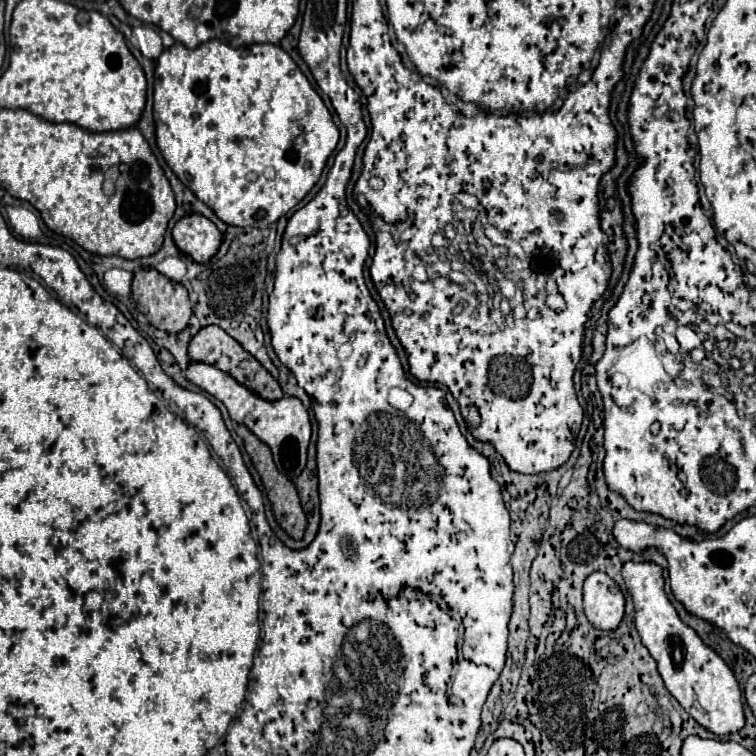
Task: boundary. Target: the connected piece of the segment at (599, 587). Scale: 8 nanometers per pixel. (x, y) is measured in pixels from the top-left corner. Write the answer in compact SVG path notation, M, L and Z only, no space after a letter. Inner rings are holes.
M593 572L585 580L583 596L585 616L595 628L611 632L619 626L625 614L625 598L619 586L605 572Z

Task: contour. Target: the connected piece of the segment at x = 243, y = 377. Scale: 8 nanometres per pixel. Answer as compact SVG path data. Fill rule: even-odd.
M205 326L201 328L191 344L189 344L189 358L193 362L207 362L207 364L213 364L215 368L227 372L229 376L233 376L241 386L249 388L251 392L255 392L257 396L261 396L263 400L269 400L269 402L275 402L275 400L281 400L283 398L283 392L277 384L277 380L249 354L243 350L243 346L239 342L235 342L225 330L217 328L217 326Z

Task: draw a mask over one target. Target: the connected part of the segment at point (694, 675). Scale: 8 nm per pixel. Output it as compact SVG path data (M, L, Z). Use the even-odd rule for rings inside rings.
M627 562L621 574L635 604L635 628L643 640L643 646L655 658L665 688L705 730L717 736L739 732L745 726L739 684L723 658L705 646L695 630L681 622L673 604L665 596L661 568L649 562Z

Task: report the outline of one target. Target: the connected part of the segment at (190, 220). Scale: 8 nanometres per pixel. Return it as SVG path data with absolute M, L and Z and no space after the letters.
M189 214L173 226L173 240L183 254L187 254L193 262L203 264L217 254L221 246L221 232L205 216Z

